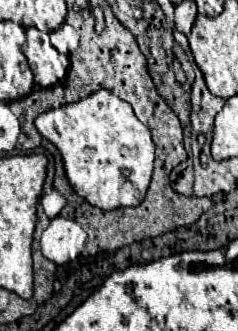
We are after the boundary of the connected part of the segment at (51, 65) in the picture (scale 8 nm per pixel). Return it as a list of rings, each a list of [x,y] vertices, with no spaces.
[[[37,28],[27,30],[27,44],[25,44],[25,56],[29,60],[31,72],[35,76],[35,82],[39,86],[55,86],[61,82],[69,68],[69,58],[65,54],[59,54],[51,42],[49,34],[39,32]]]

